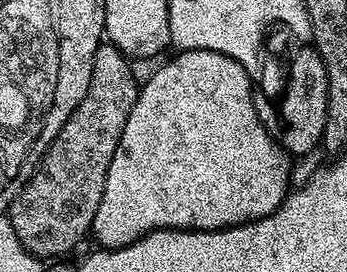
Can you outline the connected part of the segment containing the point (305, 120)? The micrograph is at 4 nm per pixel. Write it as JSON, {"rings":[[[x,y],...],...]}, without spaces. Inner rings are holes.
{"rings":[[[310,45],[300,46],[300,51],[285,67],[285,82],[282,96],[278,100],[279,119],[283,128],[277,133],[278,142],[284,151],[292,156],[307,155],[314,147],[320,146],[323,130],[327,124],[327,74],[315,48]]]}

